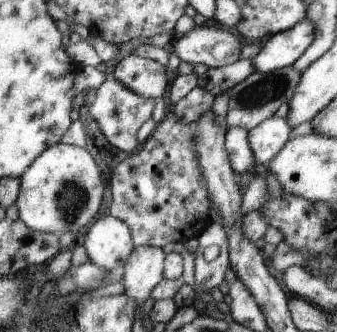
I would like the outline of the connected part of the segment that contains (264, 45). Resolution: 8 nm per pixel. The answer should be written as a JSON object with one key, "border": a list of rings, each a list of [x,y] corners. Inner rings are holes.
{"border":[[[304,18],[284,31],[275,33],[260,42],[260,52],[252,59],[256,72],[284,69],[293,63],[312,45],[316,27]]]}

